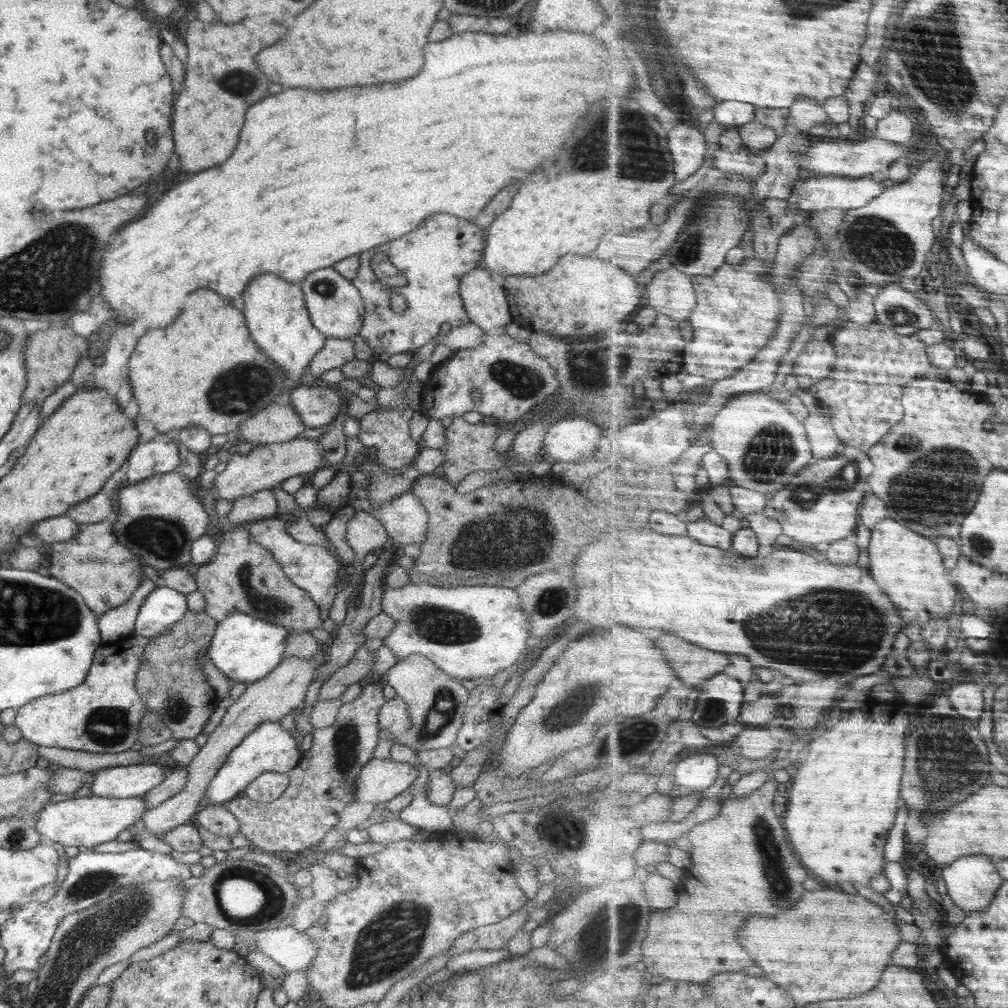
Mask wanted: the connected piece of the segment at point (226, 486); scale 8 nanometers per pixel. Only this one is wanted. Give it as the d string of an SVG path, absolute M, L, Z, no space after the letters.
M296 438L289 442L256 444L249 454L232 454L226 470L217 474L214 480L213 493L218 500L234 501L261 490L271 490L274 486L298 478L300 474L317 471L325 466L324 449L308 439Z

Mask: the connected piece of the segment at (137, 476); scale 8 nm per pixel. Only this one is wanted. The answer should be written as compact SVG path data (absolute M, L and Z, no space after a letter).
M158 434L149 442L138 444L129 455L127 480L130 485L158 474L179 470L179 446L173 434Z

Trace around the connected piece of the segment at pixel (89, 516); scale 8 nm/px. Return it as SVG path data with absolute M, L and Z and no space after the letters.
M98 491L94 497L72 506L65 516L79 524L109 520L110 514L115 511L115 503L110 499L111 497L107 496L105 492Z

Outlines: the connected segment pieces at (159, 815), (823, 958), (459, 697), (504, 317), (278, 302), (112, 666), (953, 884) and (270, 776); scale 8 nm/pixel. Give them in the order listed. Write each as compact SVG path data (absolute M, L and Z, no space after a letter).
M285 656L272 672L260 680L249 683L238 700L235 700L227 708L227 713L224 714L220 725L207 736L206 744L200 747L198 754L187 766L185 787L158 806L145 809L142 819L147 833L159 838L161 834L172 830L175 826L190 822L190 818L203 806L210 781L224 764L230 752L242 742L242 739L262 722L279 722L280 719L290 715L295 708L302 705L308 686L313 683L320 662L321 657L303 659Z
M838 888L808 892L794 910L778 918L754 916L740 932L740 942L766 970L768 978L788 988L798 1004L806 1006L872 992L892 964L902 934L894 916L880 904Z
M421 654L400 659L386 671L386 680L406 704L411 727L394 735L393 741L414 750L415 753L451 747L465 719L469 691L461 680L446 674L439 666Z
M483 265L470 270L460 279L459 293L469 319L484 333L499 332L512 323L514 316L503 285L492 279Z
M258 274L244 290L244 318L254 342L278 364L290 383L299 386L304 368L324 346L327 337L312 324L299 284L275 274Z
M140 635L138 646L126 648L128 644L124 644L122 654L120 652L106 654L106 648L102 648L102 650L97 648L92 666L81 685L63 693L42 696L17 710L18 714L16 714L13 724L21 732L22 739L42 747L52 746L97 753L119 753L130 749L136 743L138 729L148 712L145 702L142 702L135 687L136 673L146 645L149 645L149 639Z
M972 854L944 867L943 878L947 884L948 894L953 902L964 911L966 916L976 911L986 911L994 902L1006 879L998 870L997 862L987 854Z
M263 772L257 776L239 796L254 802L272 802L282 796L289 783L289 775L284 772Z

